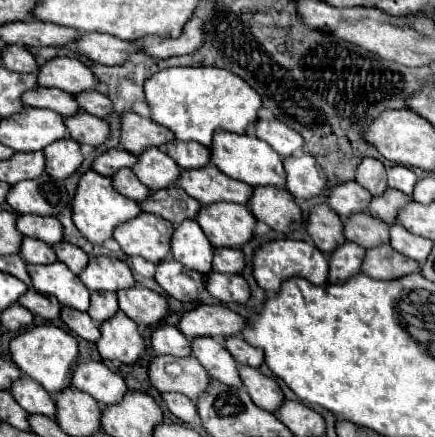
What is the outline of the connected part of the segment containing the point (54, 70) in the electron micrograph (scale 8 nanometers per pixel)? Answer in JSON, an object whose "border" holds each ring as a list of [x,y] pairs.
{"border":[[[54,57],[46,65],[42,65],[38,73],[38,83],[64,89],[72,95],[80,95],[84,91],[94,91],[100,87],[100,81],[92,73],[92,69],[76,57]]]}

